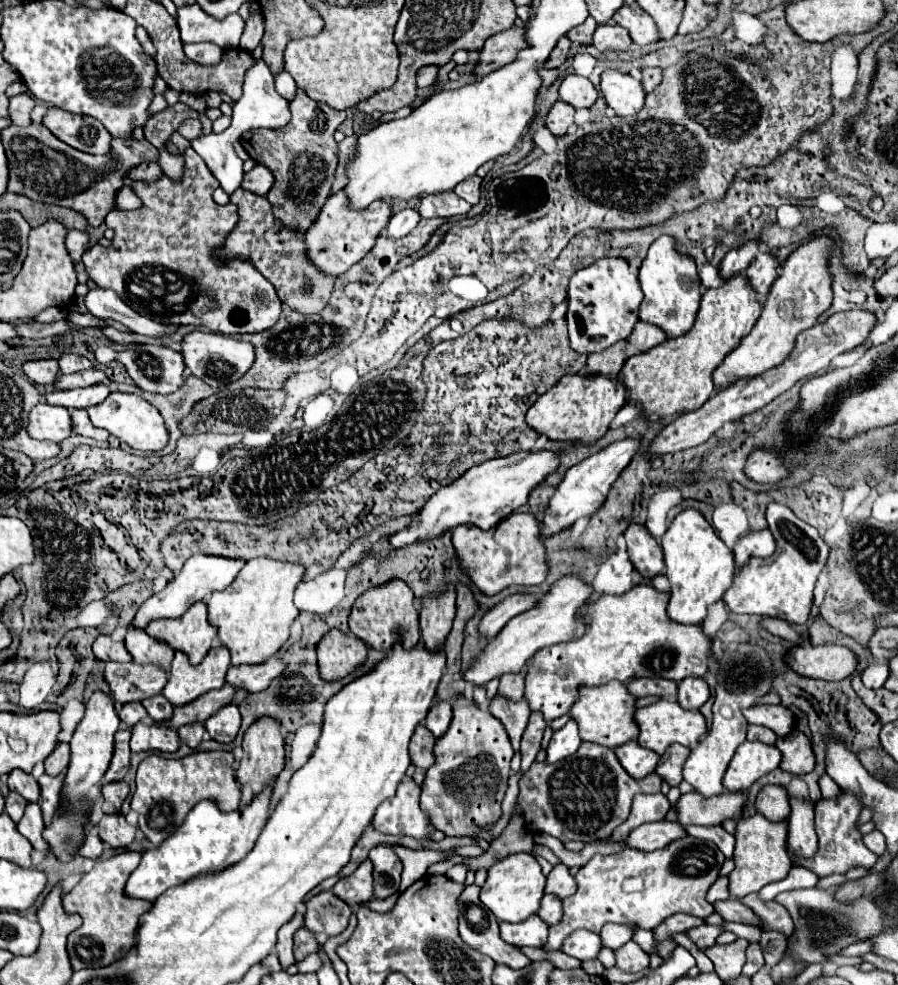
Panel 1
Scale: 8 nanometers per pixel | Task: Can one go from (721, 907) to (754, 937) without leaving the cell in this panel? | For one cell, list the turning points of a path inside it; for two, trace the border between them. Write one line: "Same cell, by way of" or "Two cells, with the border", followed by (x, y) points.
Two cells, with the border (723, 921), (760, 926)

